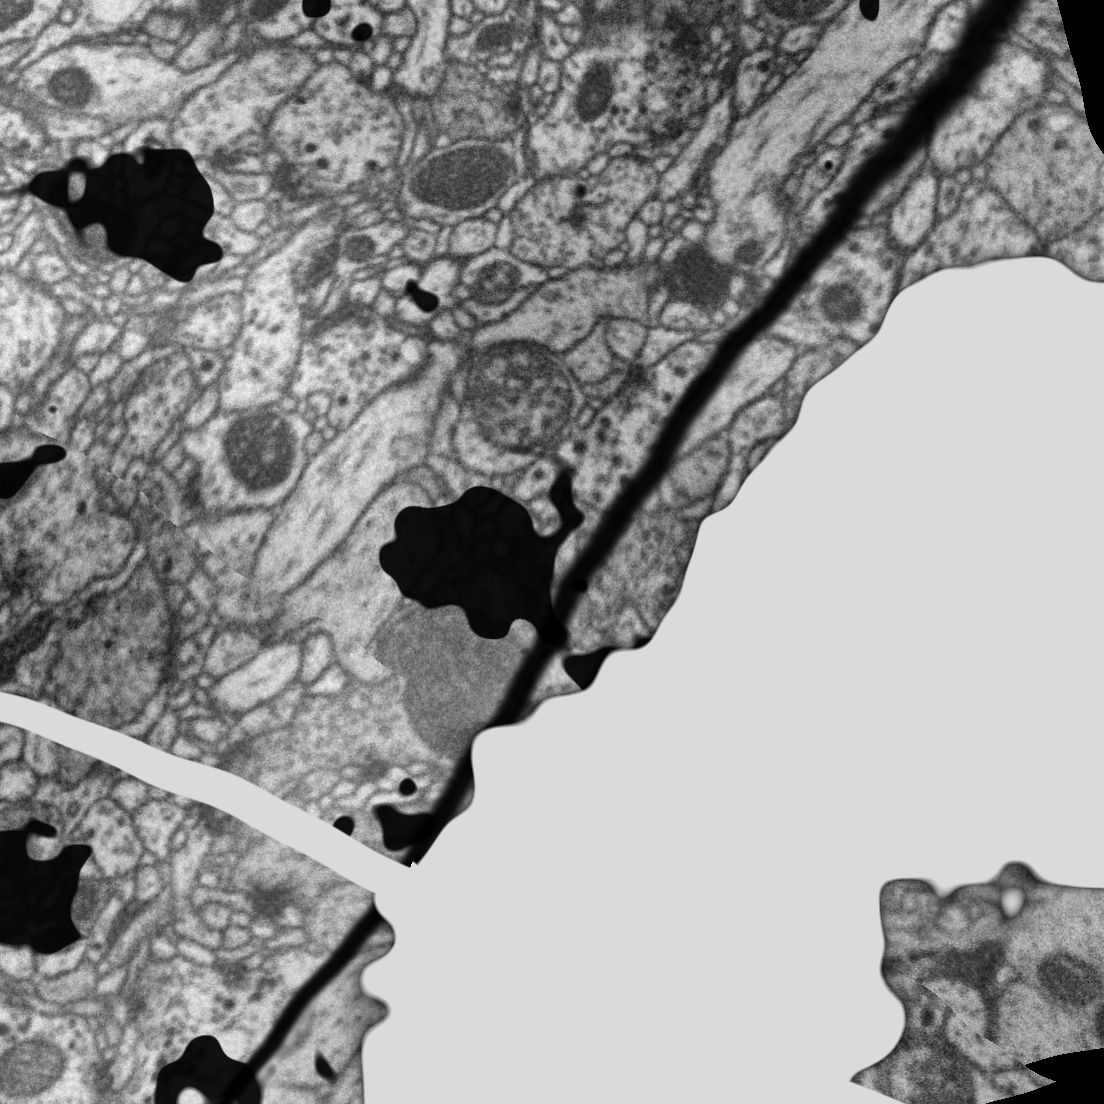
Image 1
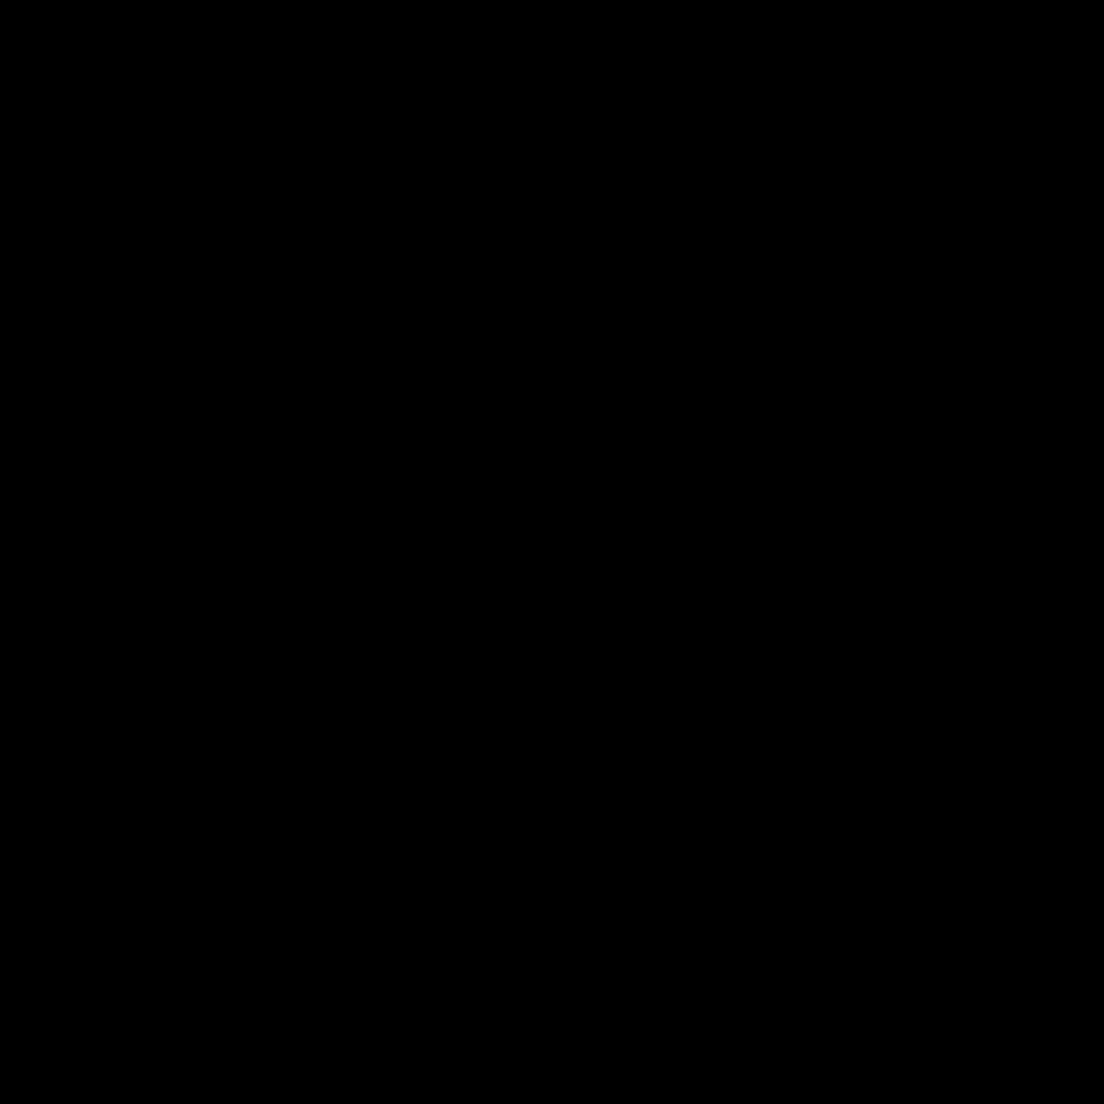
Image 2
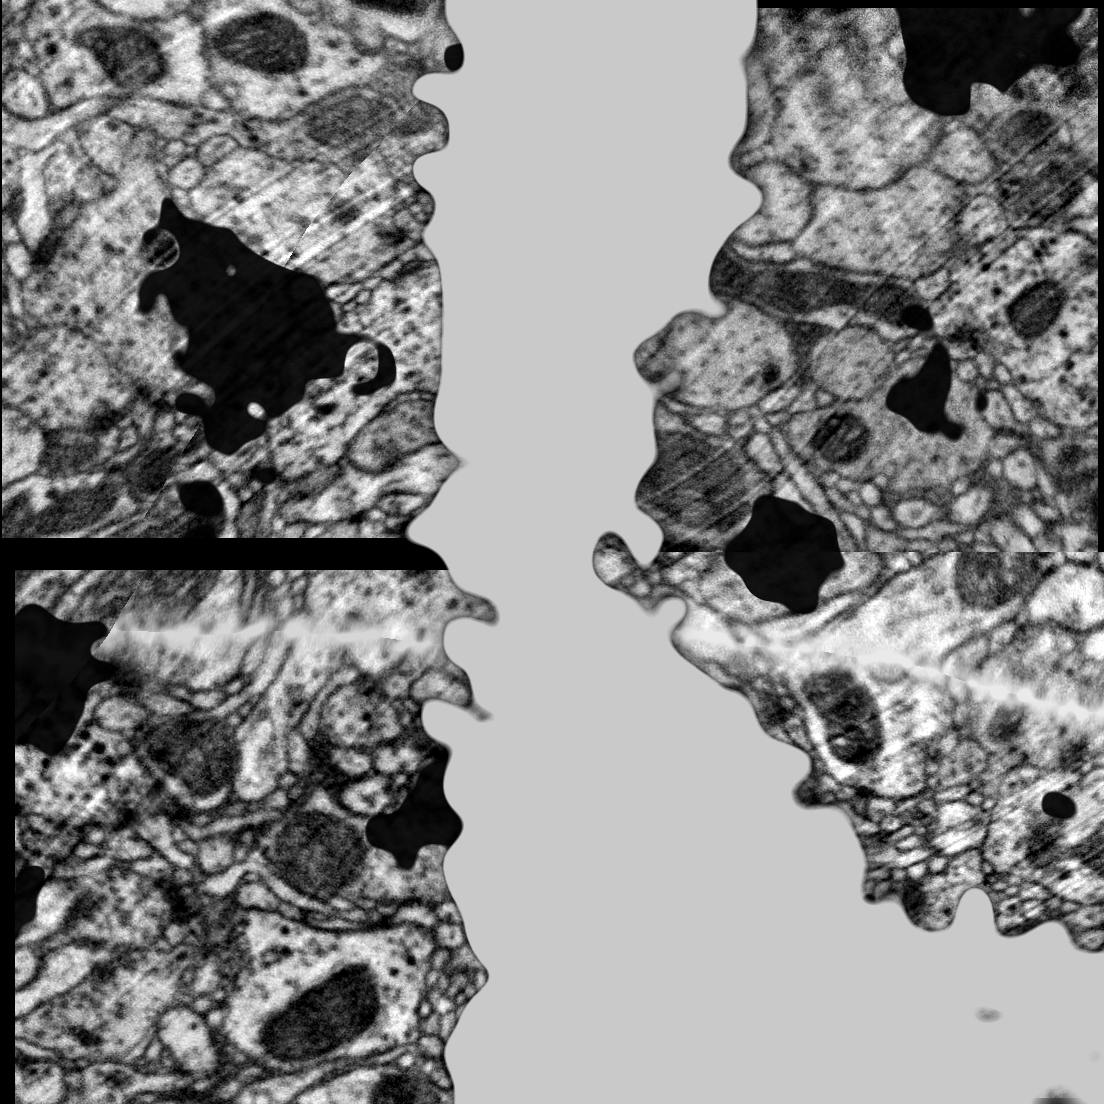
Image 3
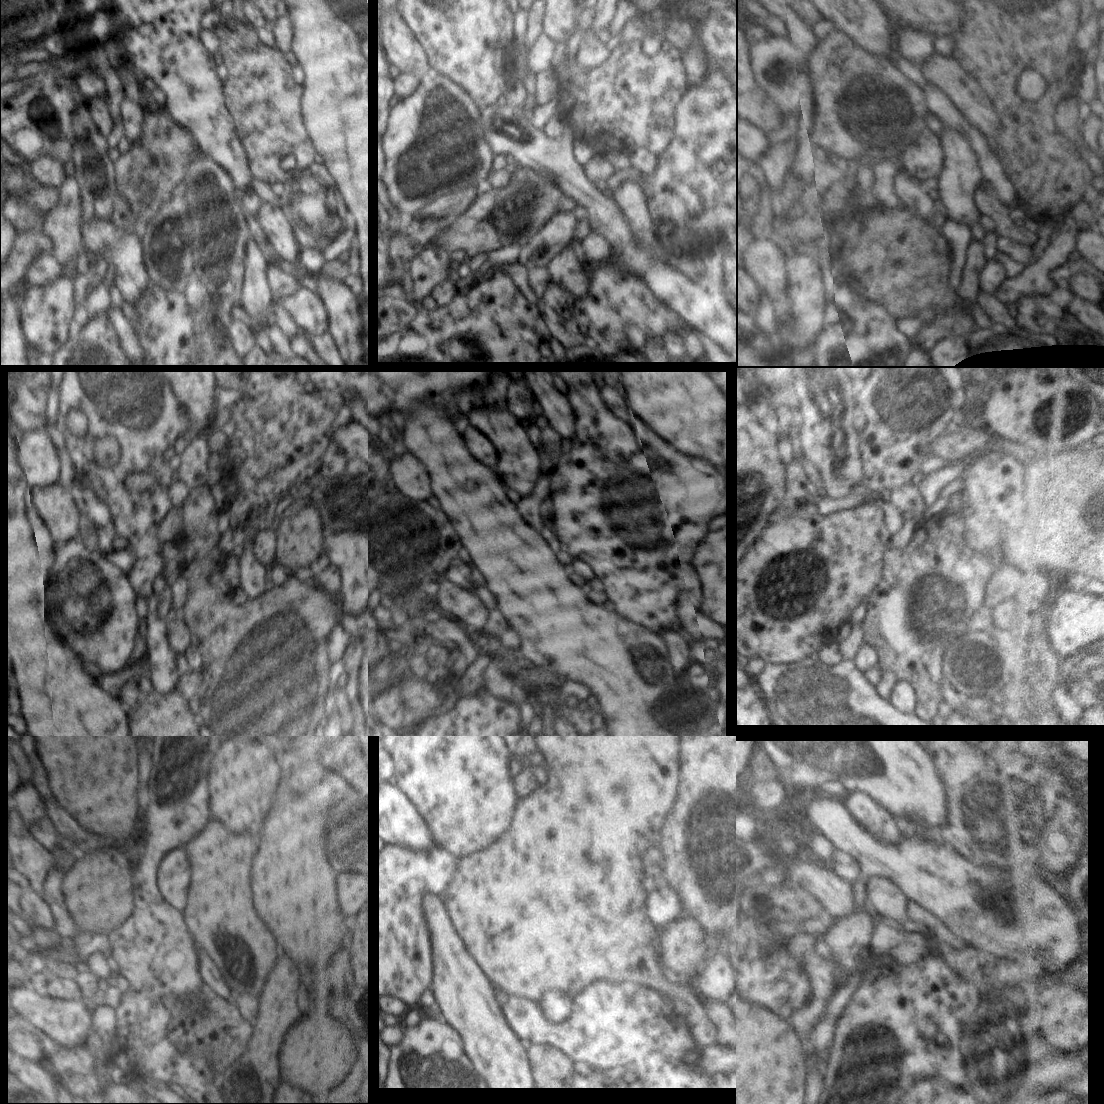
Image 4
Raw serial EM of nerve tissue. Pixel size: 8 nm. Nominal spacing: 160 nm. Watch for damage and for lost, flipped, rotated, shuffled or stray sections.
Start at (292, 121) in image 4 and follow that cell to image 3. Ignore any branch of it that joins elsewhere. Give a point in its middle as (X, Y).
(329, 848)

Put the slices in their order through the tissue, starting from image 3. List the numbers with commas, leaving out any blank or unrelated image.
3, 1, 4

